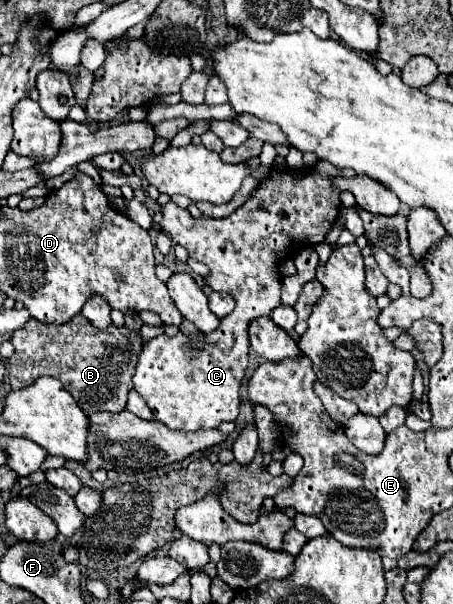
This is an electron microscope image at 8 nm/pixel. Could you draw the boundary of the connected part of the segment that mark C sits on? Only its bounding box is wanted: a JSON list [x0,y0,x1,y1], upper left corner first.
[134,160,354,432]

